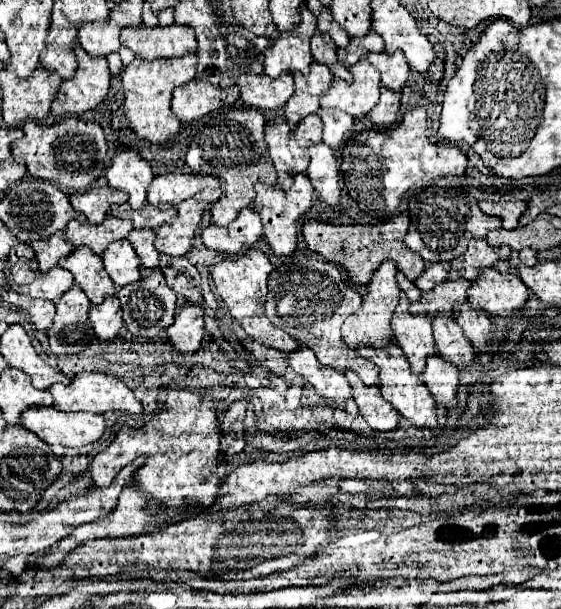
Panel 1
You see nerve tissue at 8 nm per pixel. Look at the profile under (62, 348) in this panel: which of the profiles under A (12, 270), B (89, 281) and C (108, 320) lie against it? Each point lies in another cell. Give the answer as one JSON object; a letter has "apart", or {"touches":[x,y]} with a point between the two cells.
{"A":{"touches":[64,292]},"B":{"touches":[84,293]},"C":{"touches":[90,320]}}

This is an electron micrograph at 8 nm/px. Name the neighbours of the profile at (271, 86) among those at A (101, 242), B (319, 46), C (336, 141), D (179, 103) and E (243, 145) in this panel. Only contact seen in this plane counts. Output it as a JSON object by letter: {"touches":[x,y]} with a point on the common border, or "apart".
{"A":"apart","B":"apart","C":"apart","D":{"touches":[239,89]},"E":{"touches":[253,107]}}

